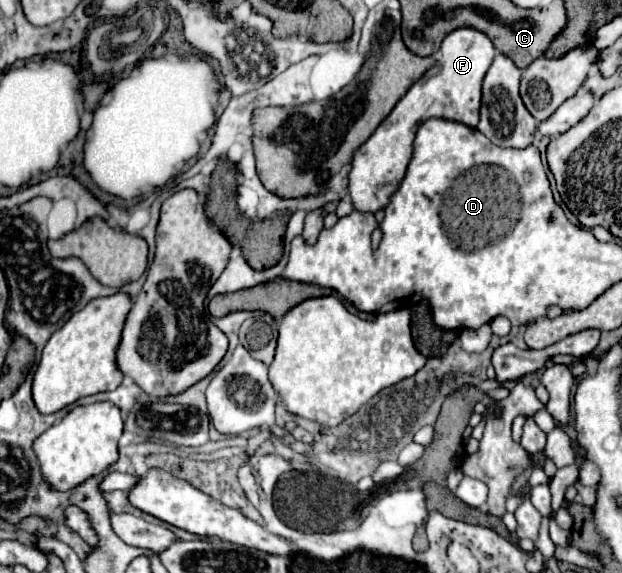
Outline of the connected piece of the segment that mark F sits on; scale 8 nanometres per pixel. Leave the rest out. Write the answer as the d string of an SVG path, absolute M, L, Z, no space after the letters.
M456 28L442 40L440 54L440 62L434 64L404 94L404 98L394 106L376 132L356 150L348 174L348 192L358 212L376 212L388 204L390 196L406 174L406 166L412 154L412 140L420 122L438 116L476 128L480 118L482 80L496 56L496 48L492 40L488 40L488 36L484 36L480 30Z

